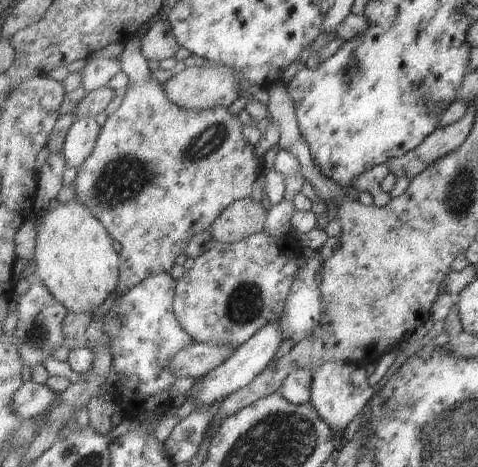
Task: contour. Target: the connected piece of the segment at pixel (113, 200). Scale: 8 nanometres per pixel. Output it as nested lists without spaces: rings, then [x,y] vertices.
[[[137,36],[130,40],[125,45],[119,58],[121,59],[122,70],[130,78],[130,85],[126,93],[123,94],[124,99],[120,107],[109,115],[107,122],[102,126],[93,154],[77,169],[77,175],[72,185],[75,191],[74,199],[83,202],[99,218],[101,224],[105,225],[109,234],[122,245],[120,252],[120,286],[117,292],[118,297],[121,298],[127,292],[131,292],[131,288],[137,288],[137,284],[143,284],[151,276],[168,273],[176,264],[175,258],[179,254],[185,253],[193,236],[201,231],[210,231],[213,223],[216,222],[228,206],[239,200],[251,197],[253,184],[257,182],[257,177],[260,176],[260,171],[262,170],[262,162],[255,154],[256,145],[249,144],[245,140],[245,136],[243,136],[244,124],[242,120],[237,116],[233,116],[233,112],[229,108],[217,107],[207,110],[185,110],[185,108],[179,108],[178,104],[173,104],[173,101],[169,100],[168,92],[165,92],[164,83],[153,80],[152,69],[149,68],[149,61],[143,53],[143,37]]]

